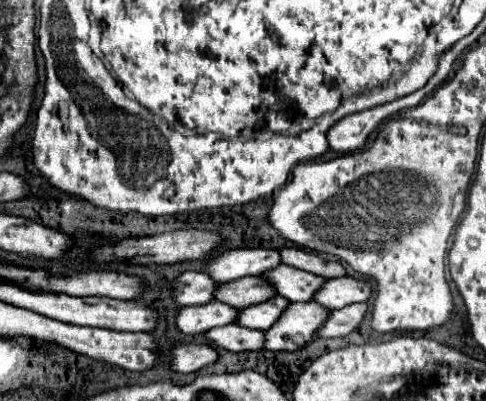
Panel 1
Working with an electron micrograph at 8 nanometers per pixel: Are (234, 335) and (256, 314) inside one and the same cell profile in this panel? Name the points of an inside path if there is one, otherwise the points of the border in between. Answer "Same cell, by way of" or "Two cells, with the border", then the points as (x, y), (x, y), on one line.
Two cells, with the border (235, 322), (237, 325), (240, 325), (241, 327), (246, 327), (247, 329), (258, 329), (259, 331), (264, 332)

